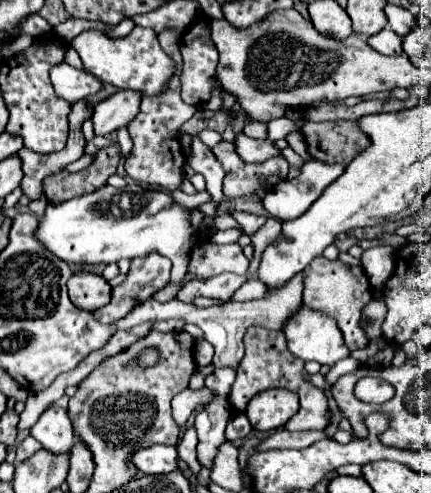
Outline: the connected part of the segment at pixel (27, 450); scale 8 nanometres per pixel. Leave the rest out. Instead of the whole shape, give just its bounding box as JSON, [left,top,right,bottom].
[16,436,42,462]

